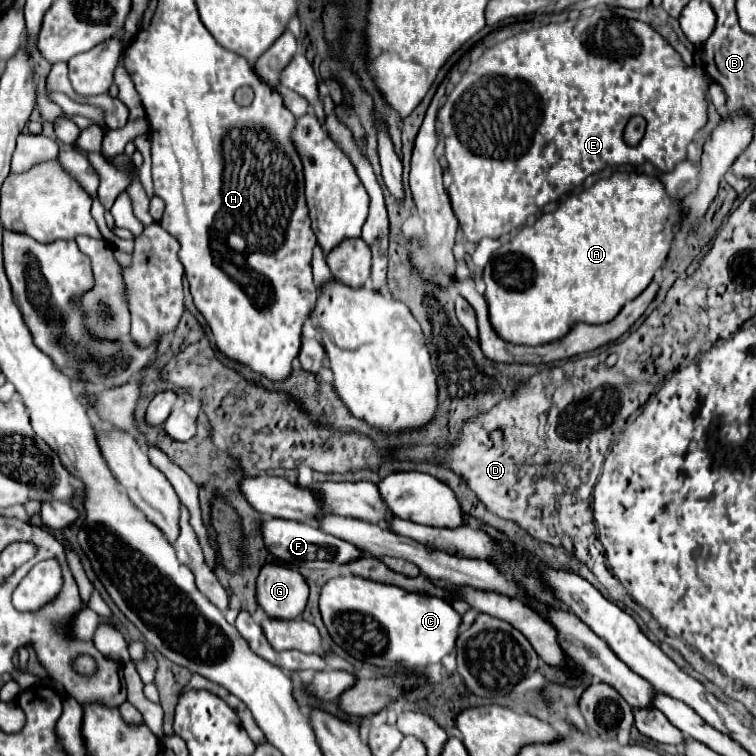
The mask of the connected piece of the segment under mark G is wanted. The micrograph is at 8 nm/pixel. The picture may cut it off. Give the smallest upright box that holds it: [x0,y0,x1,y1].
[256,563,308,619]

